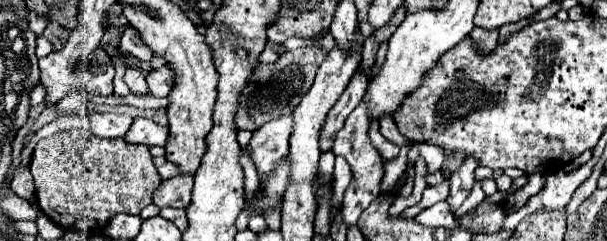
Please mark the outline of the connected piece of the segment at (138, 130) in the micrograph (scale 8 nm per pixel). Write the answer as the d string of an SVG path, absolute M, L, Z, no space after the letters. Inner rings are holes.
M137 117L133 121L133 127L129 129L129 133L125 135L129 143L143 143L143 145L165 145L167 143L167 135L169 131L161 125L157 125L155 121L151 119L143 119L143 117Z

